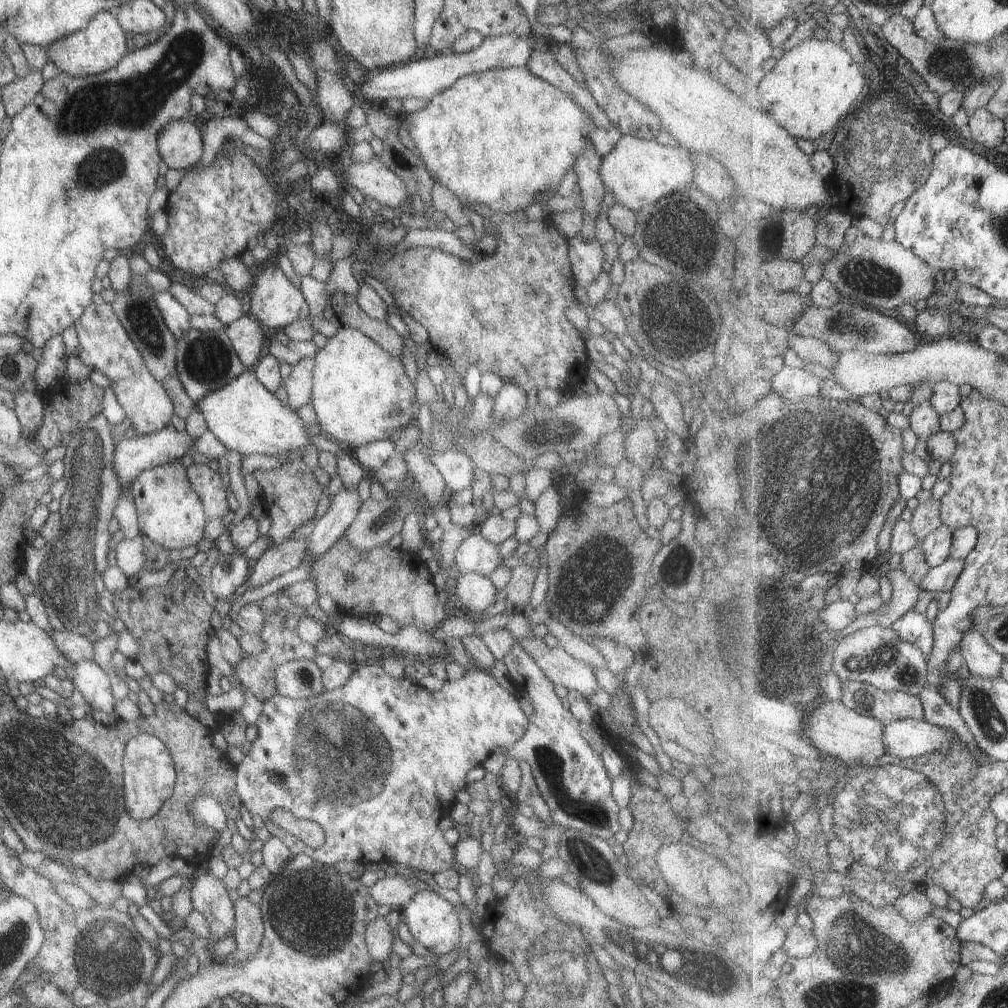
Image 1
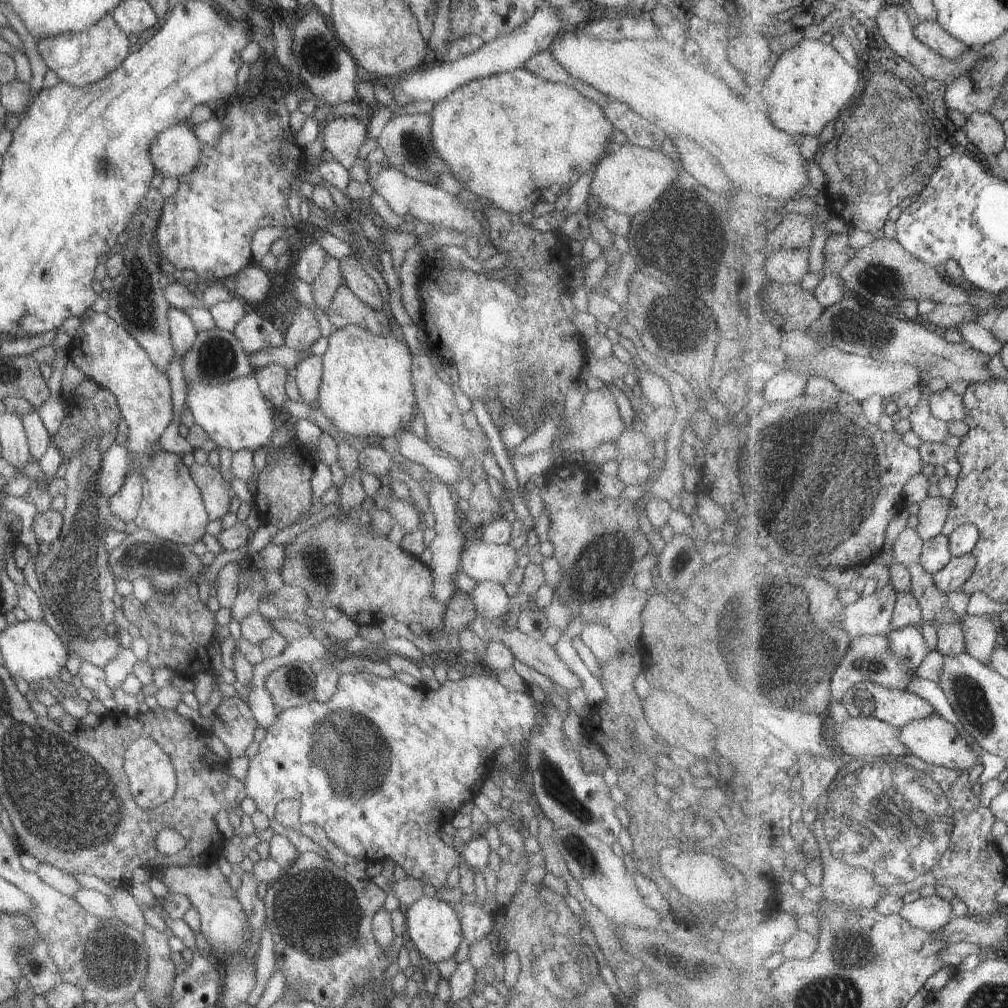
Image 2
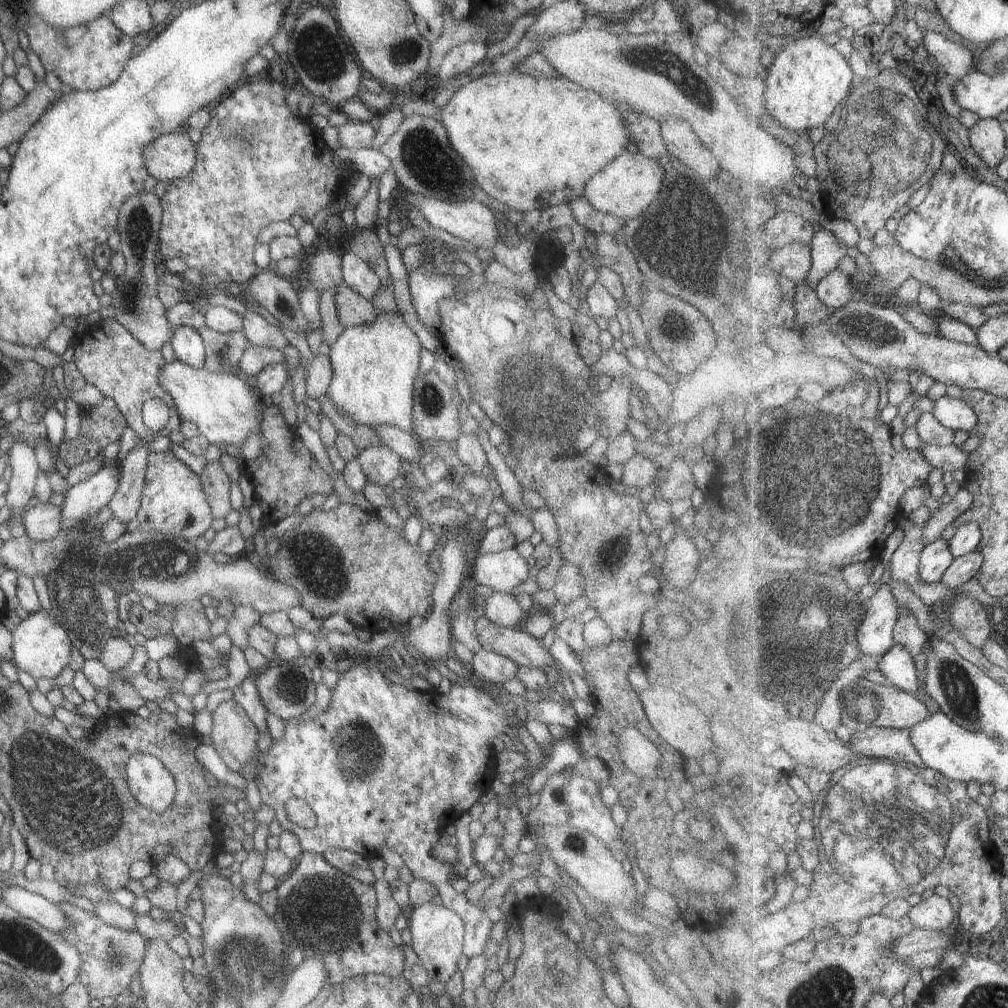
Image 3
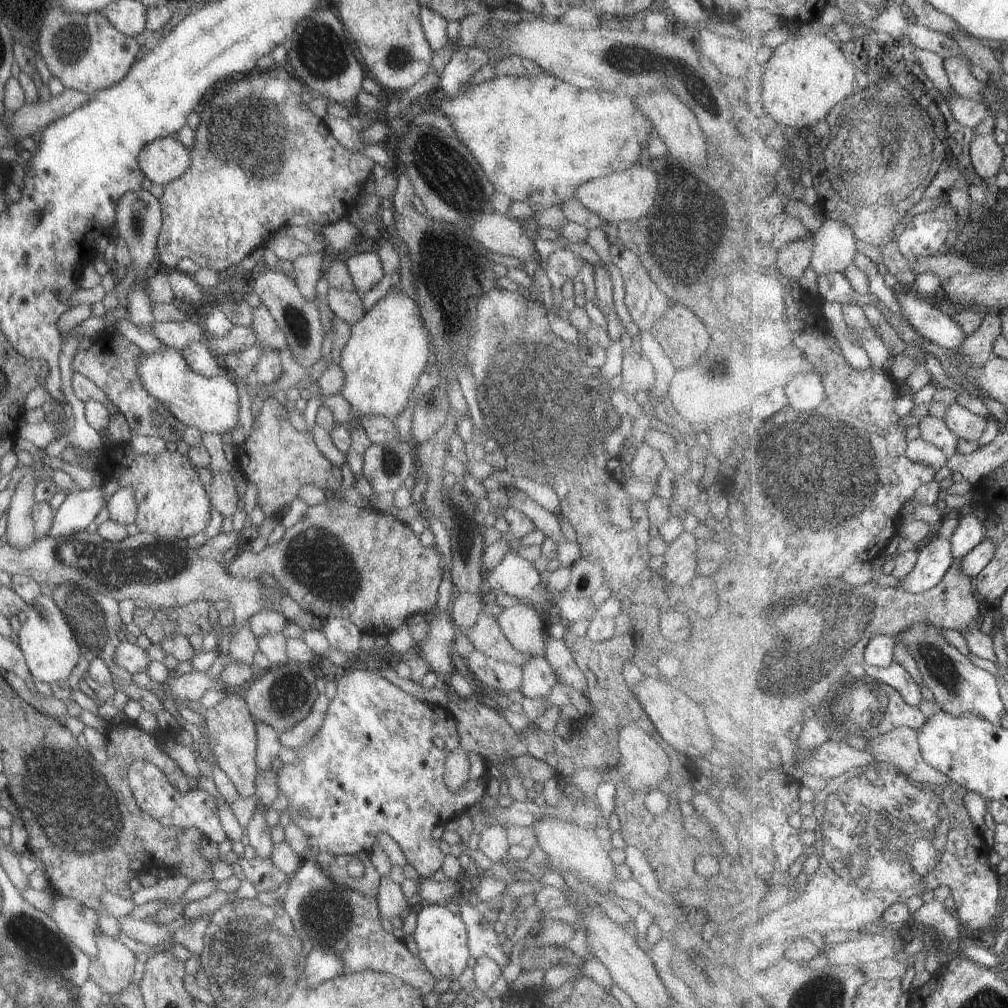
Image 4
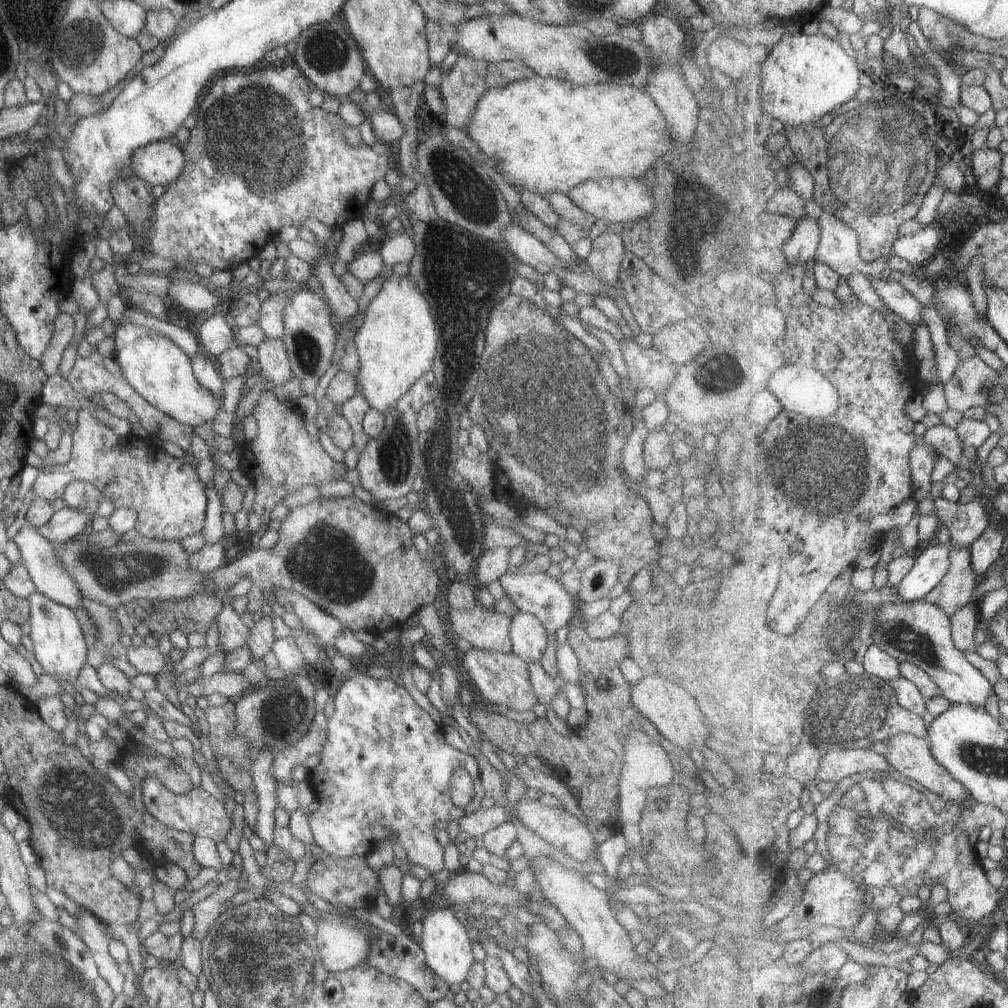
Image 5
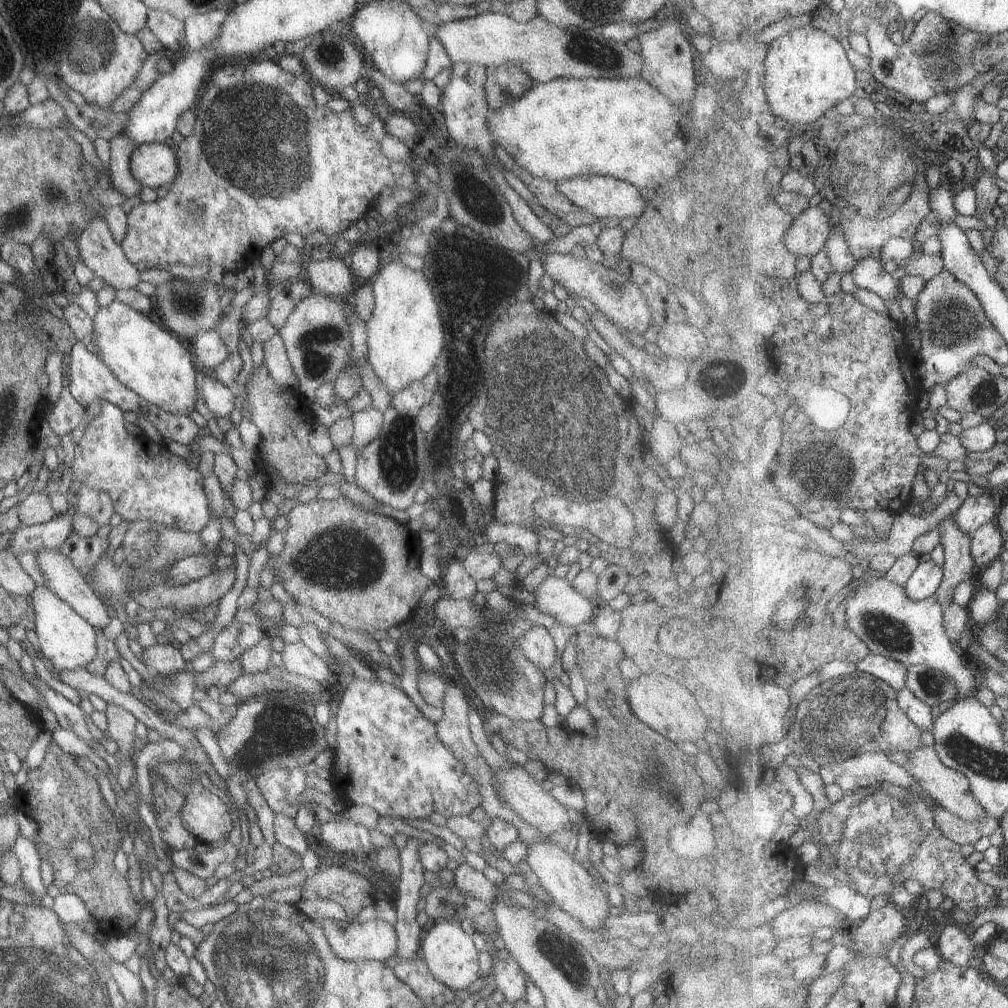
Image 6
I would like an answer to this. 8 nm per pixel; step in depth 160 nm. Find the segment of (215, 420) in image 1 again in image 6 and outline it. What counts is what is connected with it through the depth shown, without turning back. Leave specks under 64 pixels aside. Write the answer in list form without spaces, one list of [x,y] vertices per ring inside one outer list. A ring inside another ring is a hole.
[[[113,299],[107,306],[99,307],[92,317],[93,343],[97,346],[96,355],[103,361],[115,380],[146,400],[158,409],[174,415],[187,415],[193,410],[194,402],[199,398],[195,390],[195,371],[190,352],[181,345],[179,339],[167,330],[156,326],[146,315],[130,309],[129,306]]]

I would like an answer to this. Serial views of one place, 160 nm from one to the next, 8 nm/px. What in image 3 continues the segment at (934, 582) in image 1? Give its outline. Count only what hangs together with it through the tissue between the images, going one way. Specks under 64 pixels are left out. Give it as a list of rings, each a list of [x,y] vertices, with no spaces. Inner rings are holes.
[[[979,550],[956,558],[955,562],[945,572],[941,584],[946,586],[946,590],[963,586],[971,578],[976,578],[977,573],[984,565],[984,560],[984,554]]]

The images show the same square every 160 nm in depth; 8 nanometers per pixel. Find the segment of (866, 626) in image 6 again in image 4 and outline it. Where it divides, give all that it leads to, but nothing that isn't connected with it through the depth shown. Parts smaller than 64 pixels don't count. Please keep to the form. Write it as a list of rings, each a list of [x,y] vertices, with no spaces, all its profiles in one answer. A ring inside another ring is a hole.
[[[917,623],[902,630],[893,638],[903,645],[916,658],[921,669],[924,684],[934,695],[940,709],[954,715],[973,713],[1001,724],[1006,714],[1005,703],[1000,695],[1000,682],[995,673],[978,667],[953,643],[948,641],[944,629],[929,623]]]

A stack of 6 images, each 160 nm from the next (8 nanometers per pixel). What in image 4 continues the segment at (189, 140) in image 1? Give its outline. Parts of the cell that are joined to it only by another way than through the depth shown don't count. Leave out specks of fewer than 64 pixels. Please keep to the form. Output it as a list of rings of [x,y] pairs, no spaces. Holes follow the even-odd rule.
[[[173,136],[156,138],[141,148],[136,163],[143,176],[159,186],[181,176],[190,163],[188,148]]]

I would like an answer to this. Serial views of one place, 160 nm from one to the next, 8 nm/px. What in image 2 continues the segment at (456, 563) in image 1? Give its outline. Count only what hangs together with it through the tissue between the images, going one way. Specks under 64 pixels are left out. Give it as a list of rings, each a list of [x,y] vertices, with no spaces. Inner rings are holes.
[[[480,540],[469,546],[465,543],[458,570],[476,582],[493,581],[505,585],[516,568],[515,552],[509,545],[482,543]]]

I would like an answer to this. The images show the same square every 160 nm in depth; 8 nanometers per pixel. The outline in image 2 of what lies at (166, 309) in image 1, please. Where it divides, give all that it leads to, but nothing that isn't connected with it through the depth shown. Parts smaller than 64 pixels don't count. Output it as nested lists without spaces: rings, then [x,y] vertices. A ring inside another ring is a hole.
[[[168,307],[167,326],[174,356],[181,358],[191,348],[197,331],[185,311]]]

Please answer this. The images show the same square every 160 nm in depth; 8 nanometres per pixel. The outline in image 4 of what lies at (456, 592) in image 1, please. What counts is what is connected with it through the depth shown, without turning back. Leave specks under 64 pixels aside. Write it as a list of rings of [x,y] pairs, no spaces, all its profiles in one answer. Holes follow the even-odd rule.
[[[523,603],[503,607],[495,618],[504,637],[517,652],[530,657],[543,656],[546,623],[531,607]]]

